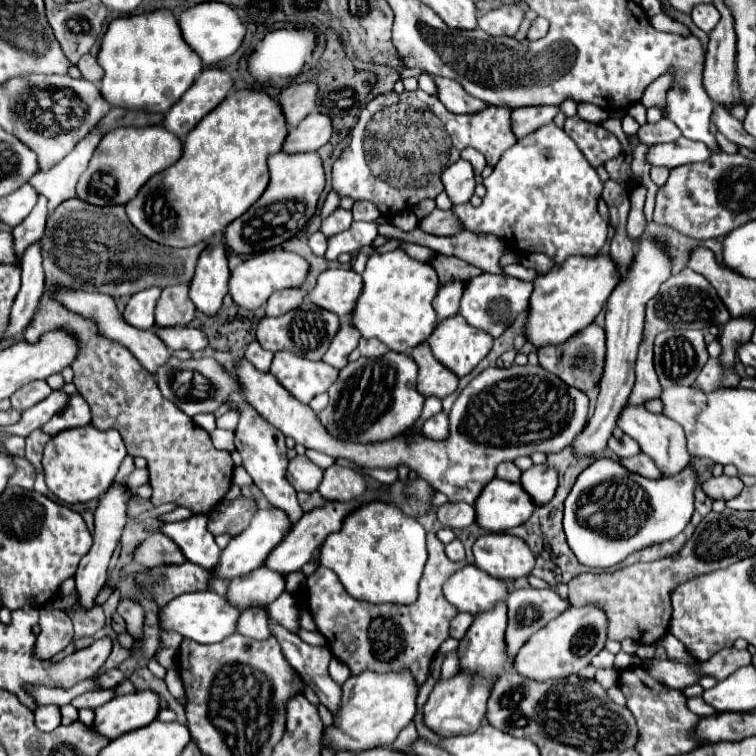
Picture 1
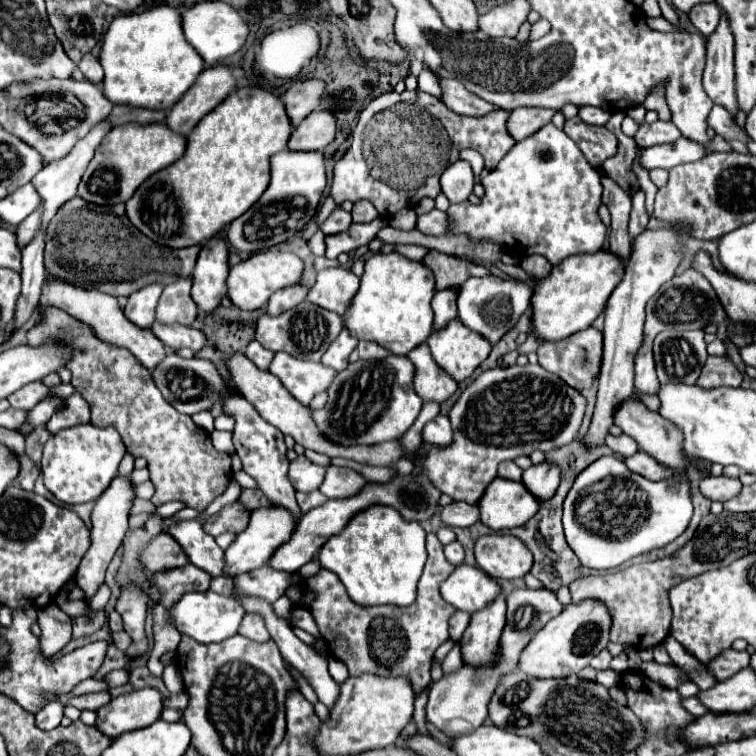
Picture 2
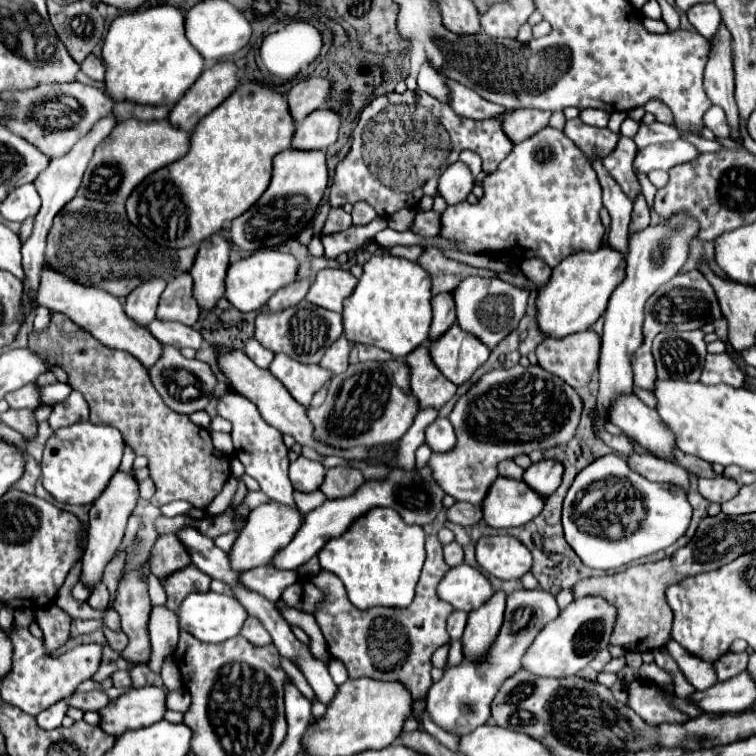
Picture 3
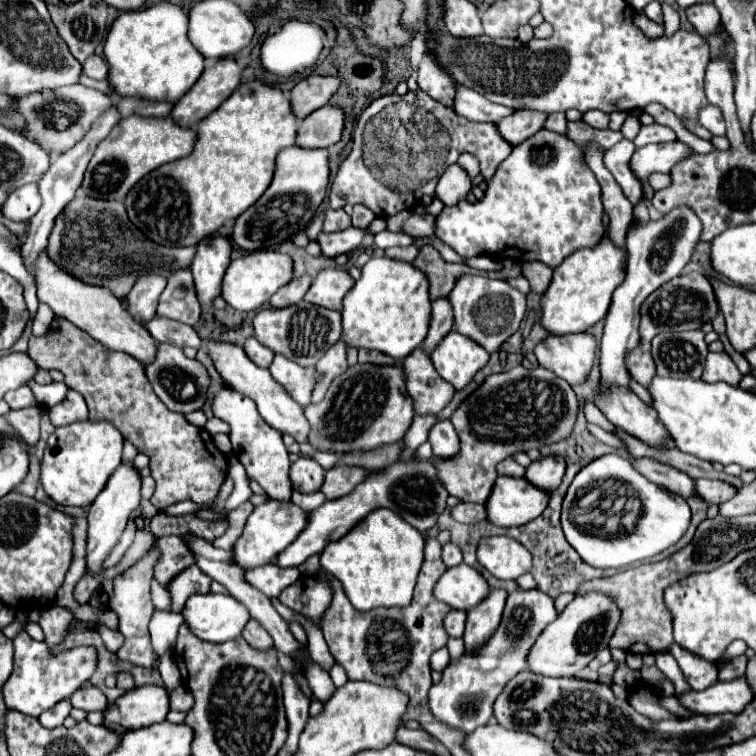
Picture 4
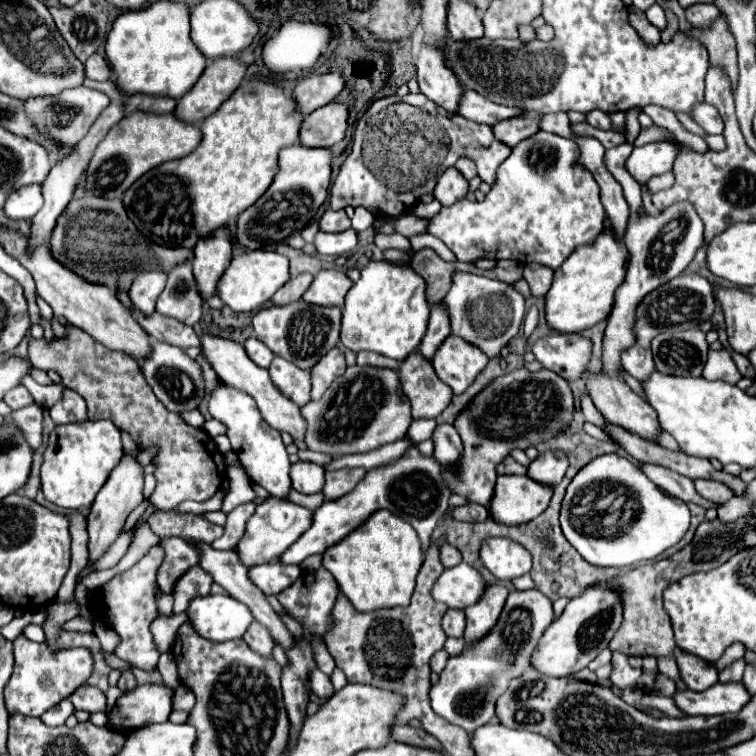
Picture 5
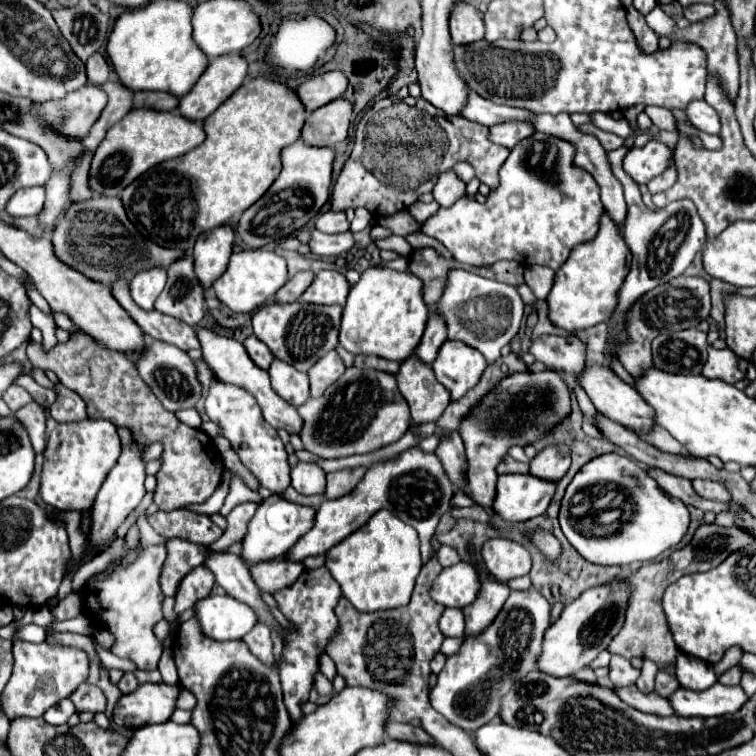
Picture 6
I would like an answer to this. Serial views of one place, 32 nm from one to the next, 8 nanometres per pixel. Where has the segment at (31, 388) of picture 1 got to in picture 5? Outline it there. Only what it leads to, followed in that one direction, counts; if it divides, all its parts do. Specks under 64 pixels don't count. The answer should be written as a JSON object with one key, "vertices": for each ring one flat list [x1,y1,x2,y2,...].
{"vertices":[[16,386,16,388,12,388,12,390,6,392,4,402,6,402,12,410,18,410,18,408,24,408,24,406,28,406,28,404,34,404,34,398,32,398,32,394,30,394,24,386]]}

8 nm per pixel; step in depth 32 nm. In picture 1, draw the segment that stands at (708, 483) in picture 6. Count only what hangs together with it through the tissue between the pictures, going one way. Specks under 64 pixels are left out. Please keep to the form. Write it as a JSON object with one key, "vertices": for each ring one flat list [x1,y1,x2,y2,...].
{"vertices":[[724,474,718,476,718,478,710,478,708,482,702,484,702,490,714,500,720,500,720,498,730,500,730,498,738,496,742,492,742,488,744,488,744,484,738,476,730,478,730,476,724,476]]}

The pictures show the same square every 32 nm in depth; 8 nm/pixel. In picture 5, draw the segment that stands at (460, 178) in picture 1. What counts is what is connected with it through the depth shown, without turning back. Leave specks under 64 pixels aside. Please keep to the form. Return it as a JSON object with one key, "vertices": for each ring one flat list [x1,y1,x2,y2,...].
{"vertices":[[448,168,444,174,438,178,438,184,434,188,434,198,442,206,452,206,458,200,462,200,468,194,468,180,462,176,458,168]]}

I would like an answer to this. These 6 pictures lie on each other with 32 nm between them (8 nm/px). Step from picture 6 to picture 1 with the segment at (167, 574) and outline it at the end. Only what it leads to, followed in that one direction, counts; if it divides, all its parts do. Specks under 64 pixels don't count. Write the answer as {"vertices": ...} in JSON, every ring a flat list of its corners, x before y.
{"vertices":[[152,534,138,544,134,550,134,562,140,566,156,566,156,564,182,564,186,558,180,548,168,540,164,534]]}

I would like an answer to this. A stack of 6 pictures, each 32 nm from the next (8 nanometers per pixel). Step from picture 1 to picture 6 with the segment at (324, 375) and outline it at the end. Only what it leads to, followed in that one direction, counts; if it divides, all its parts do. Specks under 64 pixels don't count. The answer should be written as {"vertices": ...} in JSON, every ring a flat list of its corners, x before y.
{"vertices":[[274,358,270,368,270,380,272,380,272,388,284,396,284,400,288,400,294,406,302,406,308,398,310,398,310,380,306,372,296,370,292,364]]}

